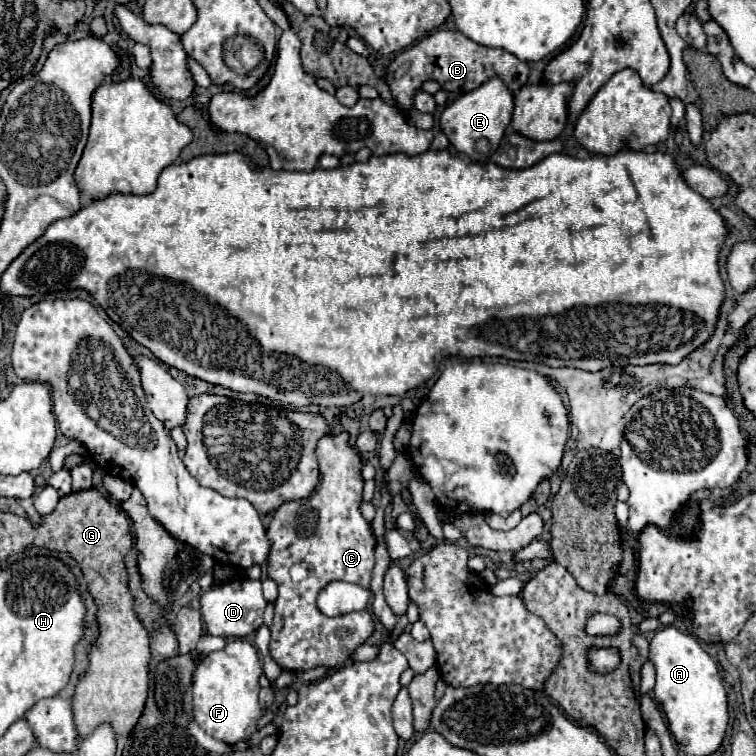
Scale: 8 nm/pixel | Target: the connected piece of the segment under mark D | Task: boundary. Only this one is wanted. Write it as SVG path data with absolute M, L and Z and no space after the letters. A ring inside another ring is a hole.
M235 580L223 586L215 586L201 594L201 614L209 634L223 638L245 638L263 624L263 610L267 602L261 594L261 580Z

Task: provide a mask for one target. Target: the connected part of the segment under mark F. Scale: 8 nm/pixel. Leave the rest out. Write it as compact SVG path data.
M233 640L223 650L207 654L193 672L193 716L213 738L235 744L249 738L257 728L263 710L259 706L259 676L263 674L259 654L247 640Z

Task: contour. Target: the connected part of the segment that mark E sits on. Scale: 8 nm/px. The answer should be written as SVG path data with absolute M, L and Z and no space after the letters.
M493 76L489 82L481 84L479 88L459 96L455 102L451 102L443 114L441 114L441 130L449 138L449 142L463 154L467 154L473 162L487 162L489 156L499 148L499 142L511 124L513 116L513 94L499 80L499 76Z

